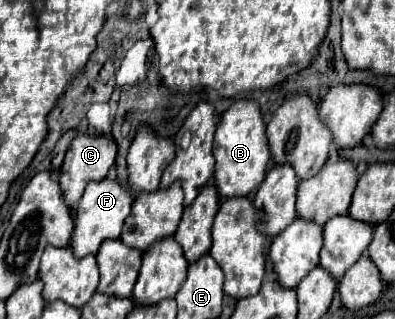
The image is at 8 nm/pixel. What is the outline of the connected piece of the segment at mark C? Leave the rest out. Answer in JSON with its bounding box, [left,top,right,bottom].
[60,133,118,209]

